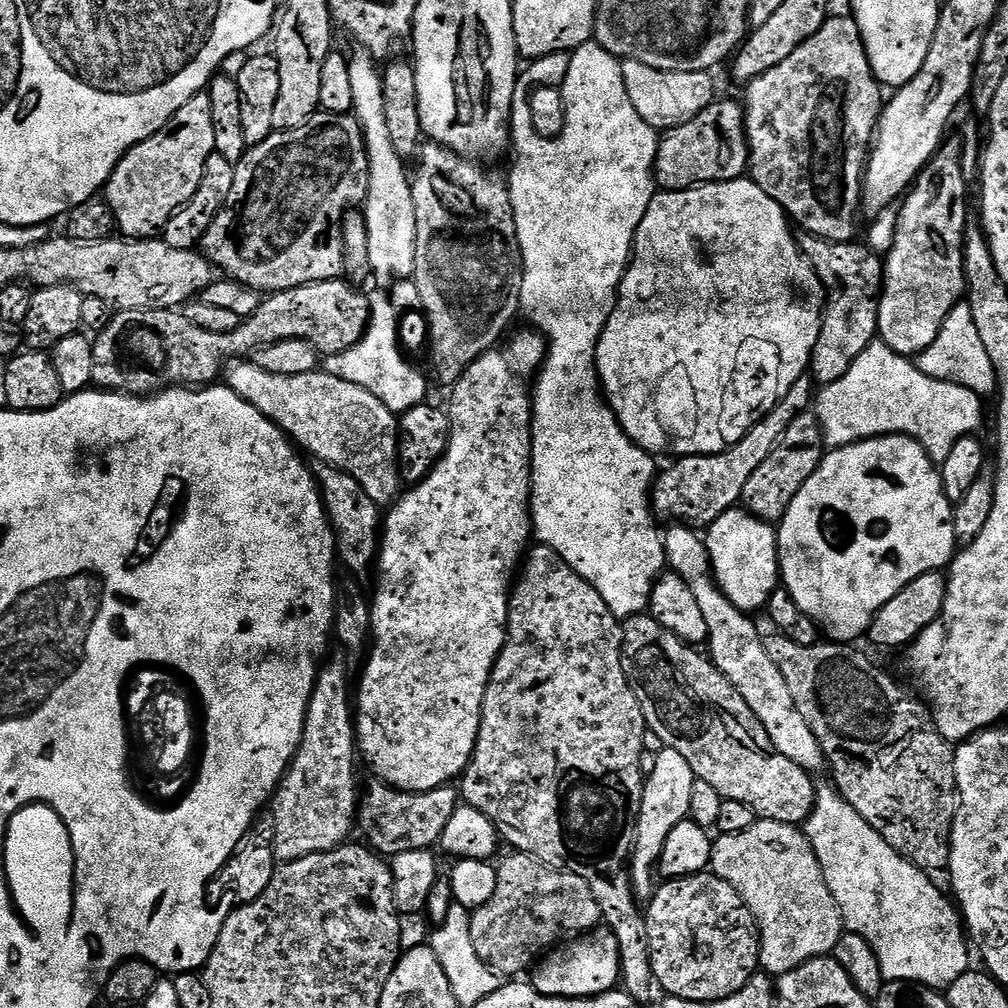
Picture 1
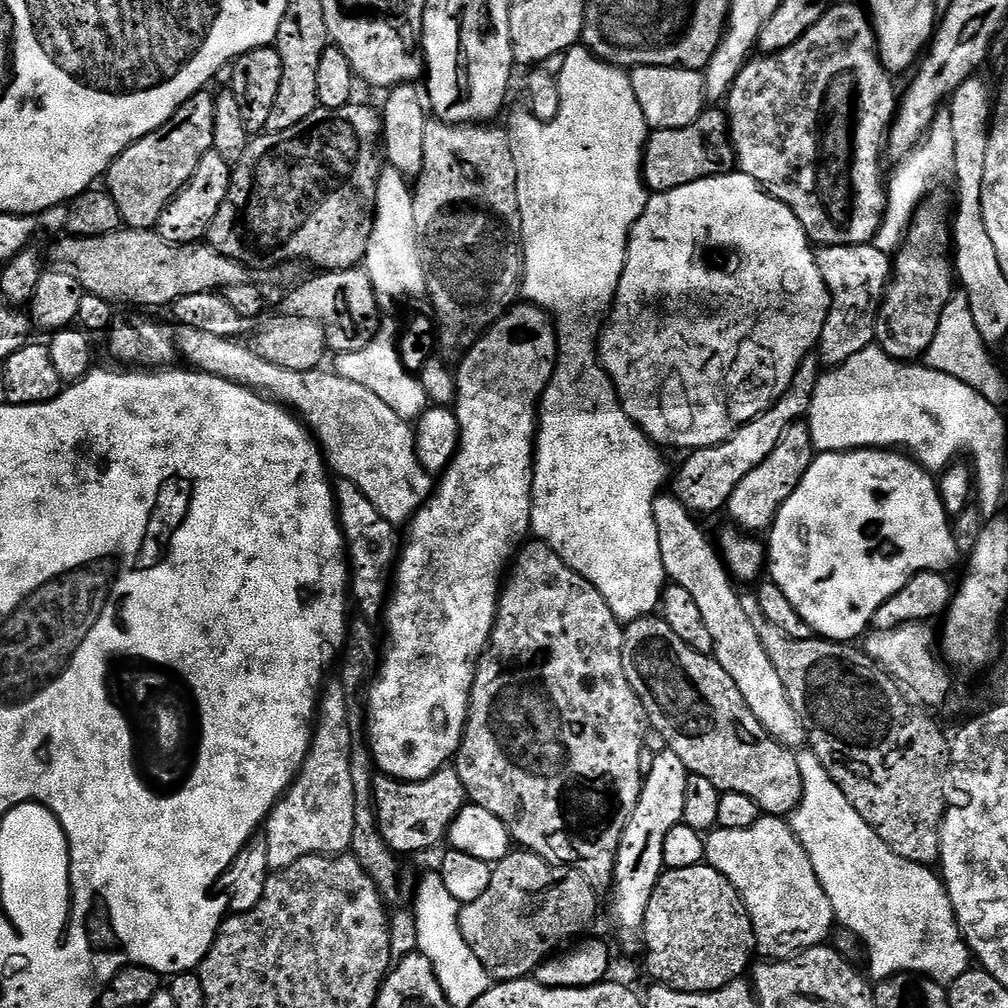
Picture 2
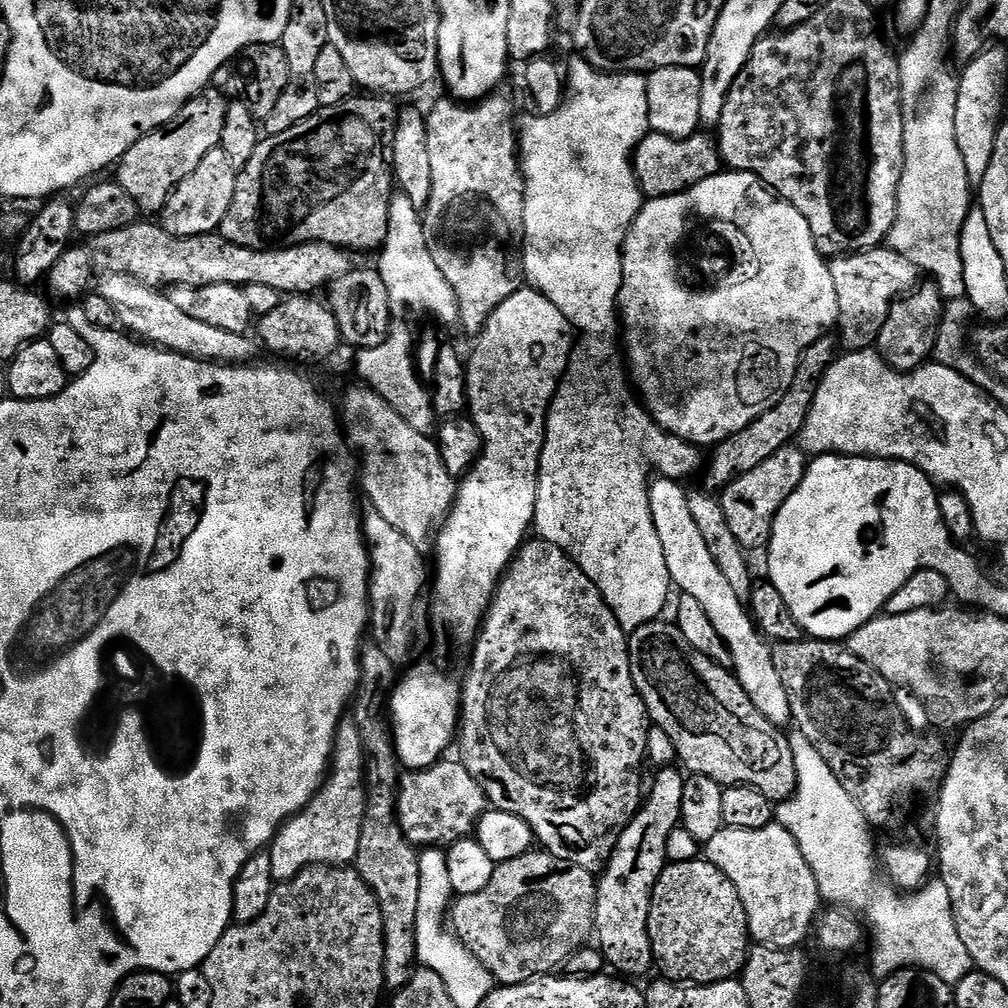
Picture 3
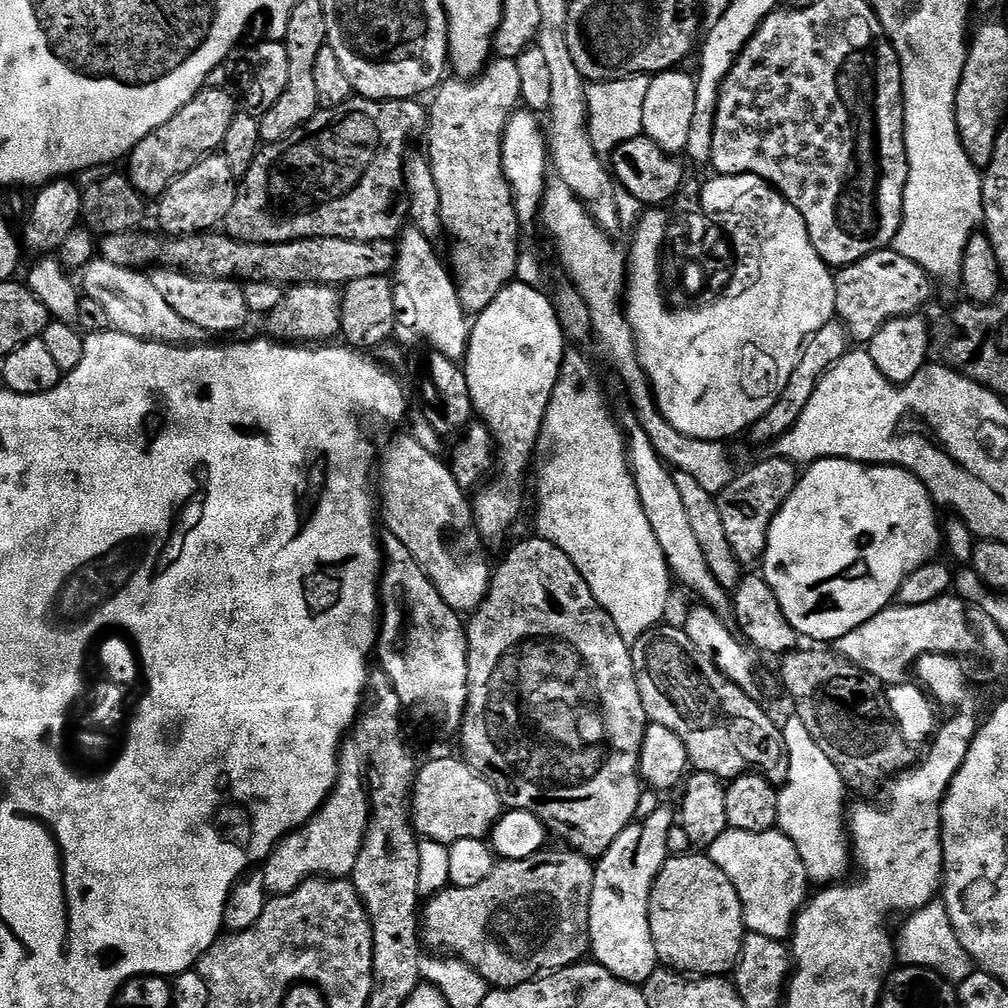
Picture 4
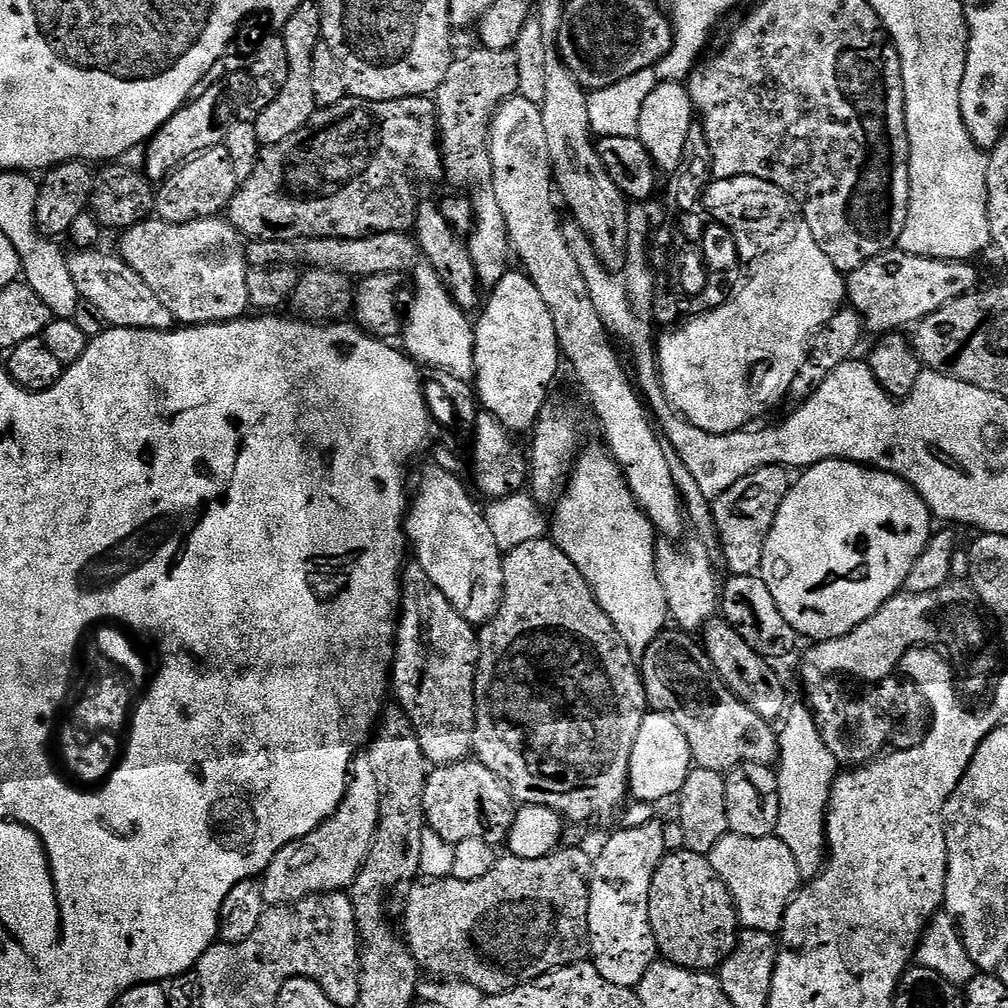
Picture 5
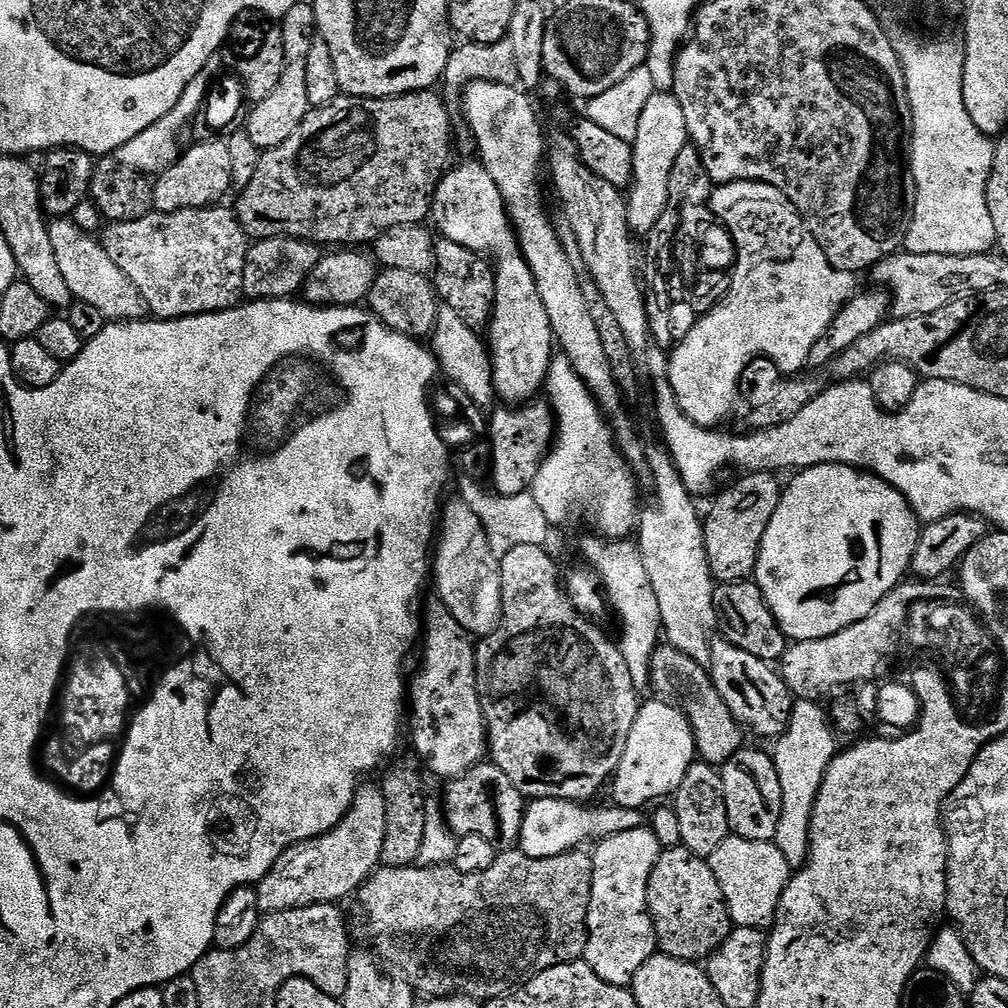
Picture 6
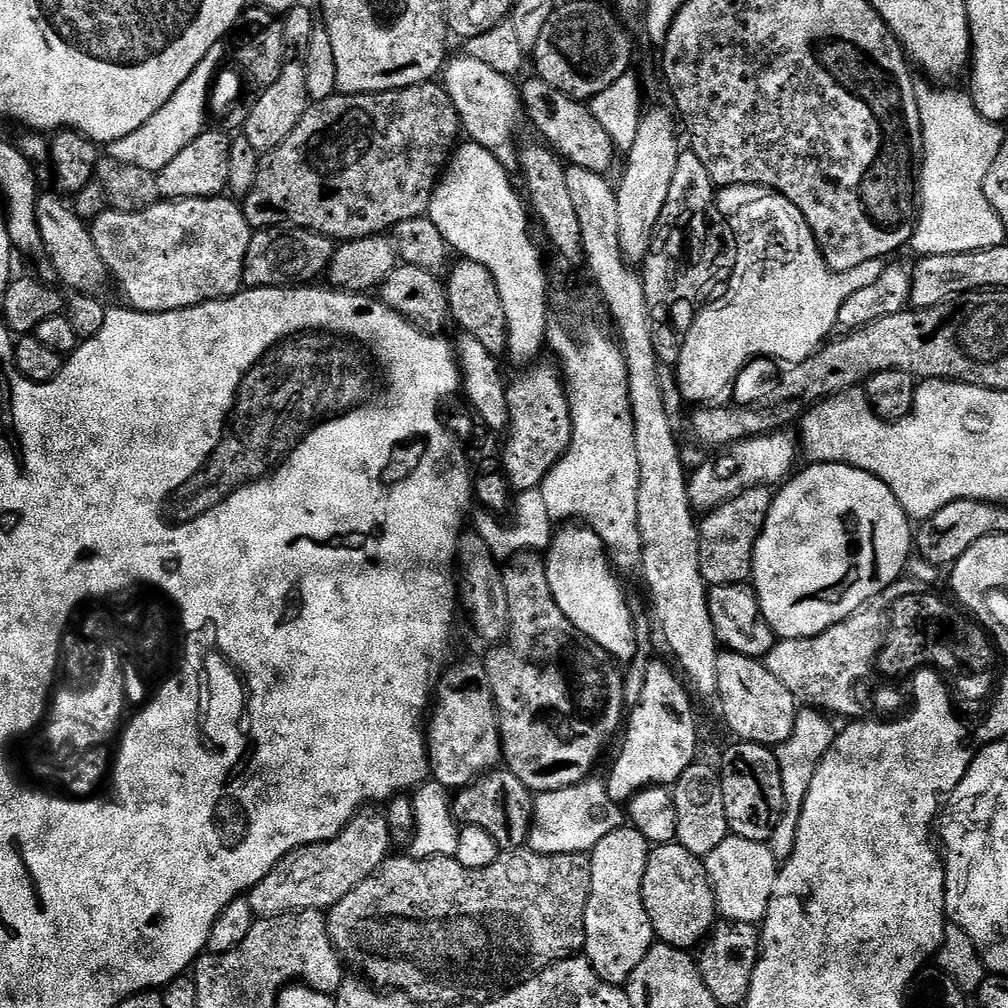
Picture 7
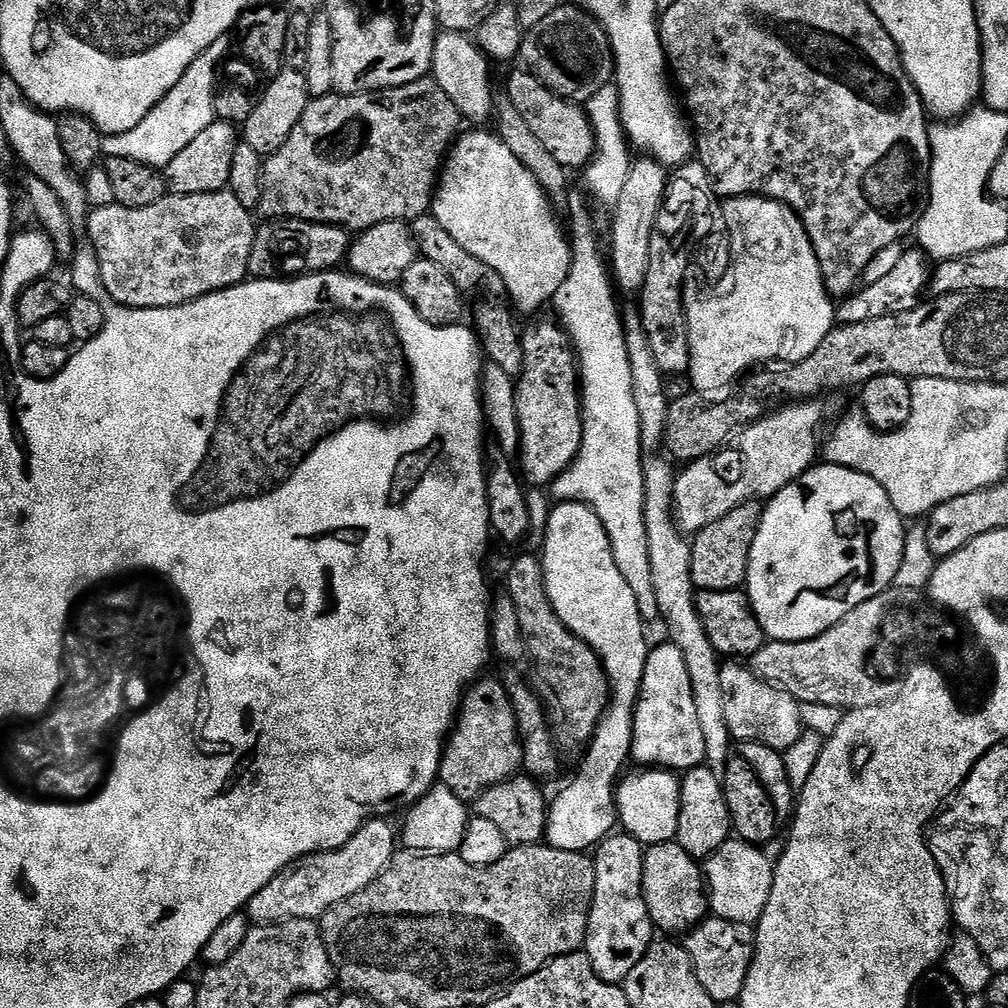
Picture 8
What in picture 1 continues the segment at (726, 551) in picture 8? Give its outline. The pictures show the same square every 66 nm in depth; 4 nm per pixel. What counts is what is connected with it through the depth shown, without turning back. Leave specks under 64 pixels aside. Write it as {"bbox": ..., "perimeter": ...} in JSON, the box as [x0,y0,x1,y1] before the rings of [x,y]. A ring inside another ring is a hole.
{"bbox":[743,410,825,522],"perimeter":[[[809,410],[798,414],[798,418],[794,418],[794,422],[790,422],[790,426],[786,426],[786,434],[782,434],[782,438],[776,443],[776,448],[770,454],[770,458],[766,458],[766,462],[762,462],[762,466],[758,466],[758,470],[754,470],[750,482],[746,482],[743,507],[769,522],[783,520],[790,502],[794,502],[798,490],[802,490],[802,486],[806,486],[810,474],[814,474],[818,470],[825,455],[824,431],[815,411]]]}

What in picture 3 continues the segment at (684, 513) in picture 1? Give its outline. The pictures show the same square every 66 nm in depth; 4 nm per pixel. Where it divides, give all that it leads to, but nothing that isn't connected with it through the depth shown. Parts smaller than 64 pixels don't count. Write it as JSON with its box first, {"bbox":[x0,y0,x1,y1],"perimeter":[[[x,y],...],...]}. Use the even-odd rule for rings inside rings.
{"bbox":[706,334,838,490],"perimeter":[[[828,334],[819,336],[805,350],[798,362],[794,382],[784,391],[783,396],[775,406],[766,410],[754,422],[750,422],[750,426],[746,426],[746,430],[726,438],[711,449],[706,460],[709,484],[707,487],[709,489],[723,490],[727,488],[742,474],[750,474],[750,470],[754,470],[754,466],[762,466],[762,462],[766,462],[766,458],[778,454],[778,450],[789,447],[799,437],[806,418],[810,414],[810,406],[816,396],[816,388],[820,385],[820,379],[824,377],[826,370],[838,355],[836,344],[830,337],[831,335]]]}

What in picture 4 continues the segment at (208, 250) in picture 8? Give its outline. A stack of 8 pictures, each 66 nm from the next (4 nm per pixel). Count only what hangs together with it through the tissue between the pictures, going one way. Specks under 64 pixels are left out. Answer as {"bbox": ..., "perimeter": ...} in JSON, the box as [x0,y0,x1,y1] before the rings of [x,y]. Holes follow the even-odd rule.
{"bbox":[151,266,250,334],"perimeter":[[[160,266],[151,273],[154,287],[162,294],[162,299],[170,305],[175,312],[182,314],[186,322],[194,322],[205,334],[212,332],[236,332],[250,319],[250,313],[246,306],[243,287],[235,279],[209,280],[206,276],[189,276],[187,272],[181,272],[171,266]]]}

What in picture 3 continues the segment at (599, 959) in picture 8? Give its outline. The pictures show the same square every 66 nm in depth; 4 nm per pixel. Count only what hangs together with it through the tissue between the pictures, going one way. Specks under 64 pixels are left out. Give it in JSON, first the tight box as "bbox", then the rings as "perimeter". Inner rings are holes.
{"bbox":[594,770,684,978],"perimeter":[[[664,770],[660,777],[656,780],[656,785],[652,788],[652,793],[647,793],[646,803],[641,807],[634,817],[625,828],[624,833],[620,836],[620,841],[616,843],[616,850],[612,854],[612,859],[609,860],[607,868],[603,869],[602,875],[598,880],[598,887],[596,889],[596,931],[594,933],[595,939],[600,939],[600,948],[604,951],[604,956],[617,968],[617,973],[623,974],[628,978],[636,978],[632,976],[644,976],[648,971],[653,971],[654,957],[652,954],[652,939],[648,936],[648,914],[652,910],[652,889],[656,887],[658,878],[663,874],[666,865],[669,863],[668,855],[666,854],[666,842],[670,838],[670,834],[681,823],[680,819],[680,803],[682,802],[682,794],[684,793],[684,785],[682,783],[682,776],[676,772],[668,772],[672,770]]]}

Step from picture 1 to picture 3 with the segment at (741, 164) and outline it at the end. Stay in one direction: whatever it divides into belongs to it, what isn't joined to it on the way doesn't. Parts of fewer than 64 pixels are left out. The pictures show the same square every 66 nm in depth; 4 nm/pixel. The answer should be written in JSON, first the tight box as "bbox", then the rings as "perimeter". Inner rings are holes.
{"bbox":[631,131,722,198],"perimeter":[[[649,131],[636,145],[631,164],[636,172],[640,191],[648,198],[679,196],[687,192],[692,185],[715,176],[722,168],[720,150],[713,137],[711,140],[708,136],[697,134],[688,140],[675,140],[666,134],[653,131]]]}

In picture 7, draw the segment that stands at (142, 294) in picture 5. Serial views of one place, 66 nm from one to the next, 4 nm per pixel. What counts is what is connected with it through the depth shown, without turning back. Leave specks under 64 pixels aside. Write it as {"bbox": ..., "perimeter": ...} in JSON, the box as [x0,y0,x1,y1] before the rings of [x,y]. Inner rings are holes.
{"bbox":[37,190,110,294],"perimeter":[[[52,190],[48,193],[45,191],[37,198],[37,220],[44,243],[43,255],[52,259],[52,268],[56,271],[57,278],[61,280],[59,283],[65,289],[73,288],[71,291],[76,294],[99,293],[99,288],[104,283],[109,283],[110,277],[107,266],[102,262],[94,246],[92,229],[85,221],[76,217],[71,207],[66,206],[59,199],[63,200]]]}

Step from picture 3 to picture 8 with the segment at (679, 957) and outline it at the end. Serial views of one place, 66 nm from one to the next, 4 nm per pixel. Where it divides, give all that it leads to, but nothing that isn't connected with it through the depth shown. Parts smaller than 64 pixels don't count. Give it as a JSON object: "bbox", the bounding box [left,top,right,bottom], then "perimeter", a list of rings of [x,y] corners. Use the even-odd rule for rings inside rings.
{"bbox":[642,842,710,938],"perimeter":[[[675,842],[647,845],[642,862],[642,894],[646,898],[646,910],[652,919],[653,929],[660,931],[661,928],[664,931],[661,933],[672,938],[680,938],[691,932],[710,912],[710,901],[706,895],[706,881],[701,865]]]}

